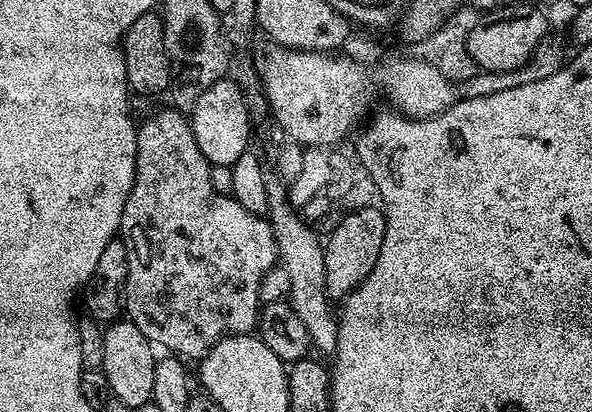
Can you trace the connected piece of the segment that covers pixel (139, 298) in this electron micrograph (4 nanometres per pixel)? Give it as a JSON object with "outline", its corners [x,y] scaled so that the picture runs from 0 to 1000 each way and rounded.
{"outline":[[[282,262],[282,267],[270,267],[265,277],[253,279],[243,299],[238,294],[230,308],[230,434],[220,476],[213,485],[213,505],[206,505],[206,534],[199,561],[216,624],[216,667],[209,692],[209,750],[215,779],[225,782],[252,830],[265,842],[279,840],[284,847],[279,852],[285,862],[326,859],[326,871],[331,874],[345,869],[348,854],[355,854],[355,845],[361,845],[361,835],[368,835],[368,825],[390,811],[422,811],[434,799],[443,750],[443,731],[438,718],[439,677],[470,636],[466,585],[459,570],[459,541],[453,536],[451,527],[416,515],[416,505],[409,505],[409,495],[402,495],[397,481],[365,466],[355,447],[353,405],[355,398],[341,379],[341,369],[328,340],[324,299],[309,274],[292,262]]]}

